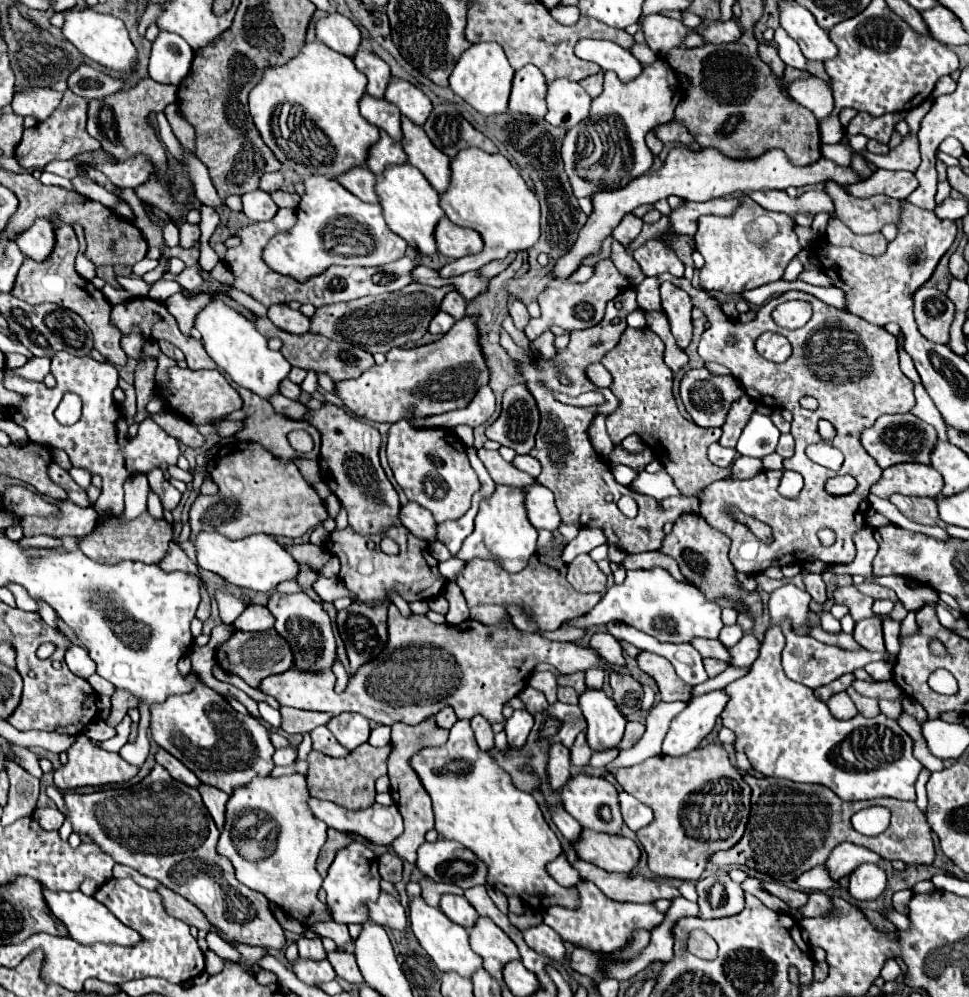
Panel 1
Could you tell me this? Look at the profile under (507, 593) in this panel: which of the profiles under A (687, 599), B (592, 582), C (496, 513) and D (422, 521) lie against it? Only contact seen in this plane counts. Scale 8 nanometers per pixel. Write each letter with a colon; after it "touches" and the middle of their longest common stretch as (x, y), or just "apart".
A: touches (583, 614)
B: touches (574, 588)
C: touches (501, 566)
D: apart

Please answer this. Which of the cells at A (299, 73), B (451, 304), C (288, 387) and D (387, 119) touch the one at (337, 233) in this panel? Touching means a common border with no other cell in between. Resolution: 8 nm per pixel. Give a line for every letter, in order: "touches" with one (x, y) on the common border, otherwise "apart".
A: touches (319, 175)
B: apart
C: apart
D: apart

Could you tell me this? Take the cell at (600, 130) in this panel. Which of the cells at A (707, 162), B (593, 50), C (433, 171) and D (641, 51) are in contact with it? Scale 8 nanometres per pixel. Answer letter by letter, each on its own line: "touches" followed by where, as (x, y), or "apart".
A: touches (623, 186)
B: touches (621, 80)
C: apart
D: touches (650, 64)

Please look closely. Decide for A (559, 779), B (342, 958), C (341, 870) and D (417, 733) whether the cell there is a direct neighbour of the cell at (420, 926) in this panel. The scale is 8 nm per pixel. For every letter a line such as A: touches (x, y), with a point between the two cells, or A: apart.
A: apart
B: apart
C: apart
D: apart

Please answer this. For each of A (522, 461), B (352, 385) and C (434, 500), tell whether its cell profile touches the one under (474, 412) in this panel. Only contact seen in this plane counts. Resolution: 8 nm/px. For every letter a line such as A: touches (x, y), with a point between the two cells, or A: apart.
A: apart
B: touches (454, 409)
C: touches (428, 427)

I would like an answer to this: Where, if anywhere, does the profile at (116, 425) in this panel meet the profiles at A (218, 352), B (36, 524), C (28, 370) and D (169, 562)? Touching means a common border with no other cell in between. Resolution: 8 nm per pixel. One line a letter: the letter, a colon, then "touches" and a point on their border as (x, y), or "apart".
A: apart
B: touches (95, 510)
C: touches (24, 378)
D: apart

